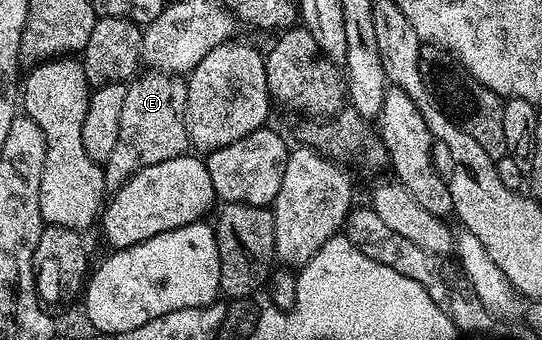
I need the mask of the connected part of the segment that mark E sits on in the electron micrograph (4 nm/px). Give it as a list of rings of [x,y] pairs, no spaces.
[[[147,69],[127,83],[121,125],[117,129],[117,145],[113,145],[113,153],[109,153],[107,162],[102,164],[103,179],[108,188],[120,187],[141,169],[157,165],[157,161],[169,161],[169,157],[177,157],[188,150],[186,91],[186,82],[180,76],[165,71]]]

